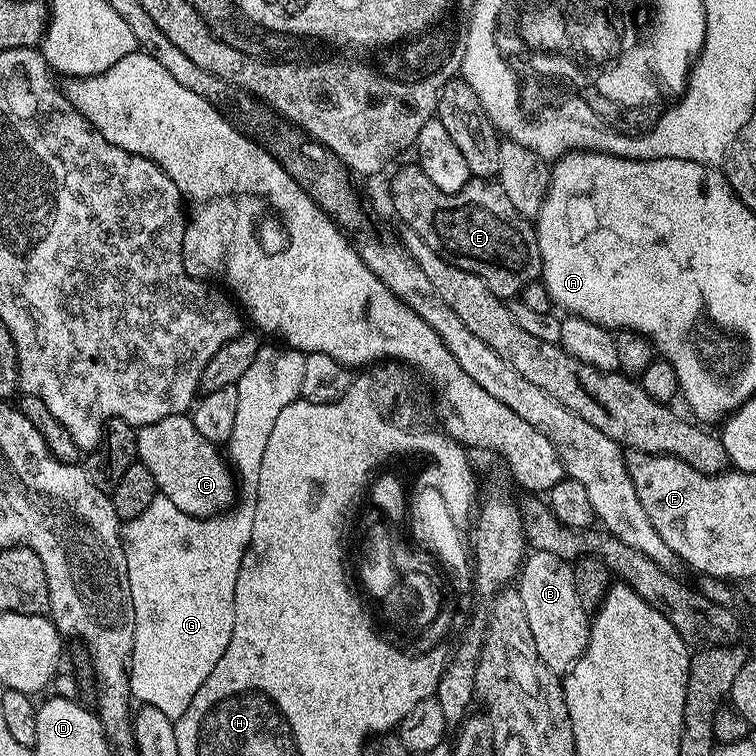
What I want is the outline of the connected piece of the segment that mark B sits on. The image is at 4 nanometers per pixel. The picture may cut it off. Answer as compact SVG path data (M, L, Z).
M529 551L518 573L518 591L522 607L526 610L526 622L530 622L530 634L534 634L534 646L538 646L538 658L557 674L566 674L578 662L588 645L589 613L574 594L572 564L558 558L558 554Z

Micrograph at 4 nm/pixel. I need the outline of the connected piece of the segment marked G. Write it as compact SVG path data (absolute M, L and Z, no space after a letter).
M159 494L154 498L154 502L150 502L150 506L146 506L146 510L142 510L142 514L138 514L138 518L127 521L123 525L120 541L124 543L126 574L130 578L130 598L134 602L134 618L136 619L132 659L128 666L128 691L133 701L154 706L154 710L160 710L162 714L166 714L166 718L175 722L186 710L186 706L190 706L194 694L198 694L198 686L202 686L202 682L210 678L210 670L214 670L218 658L226 654L226 646L230 646L230 634L234 634L234 586L238 582L238 570L242 566L244 551L248 548L253 530L254 510L251 503L246 502L241 508L233 507L219 516L191 516L178 510L178 506L170 502L170 498Z

